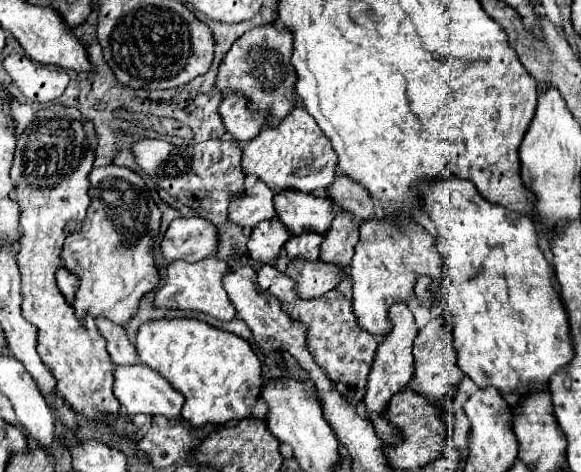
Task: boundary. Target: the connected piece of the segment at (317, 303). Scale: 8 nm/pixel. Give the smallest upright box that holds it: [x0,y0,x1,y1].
[257,264,377,402]

